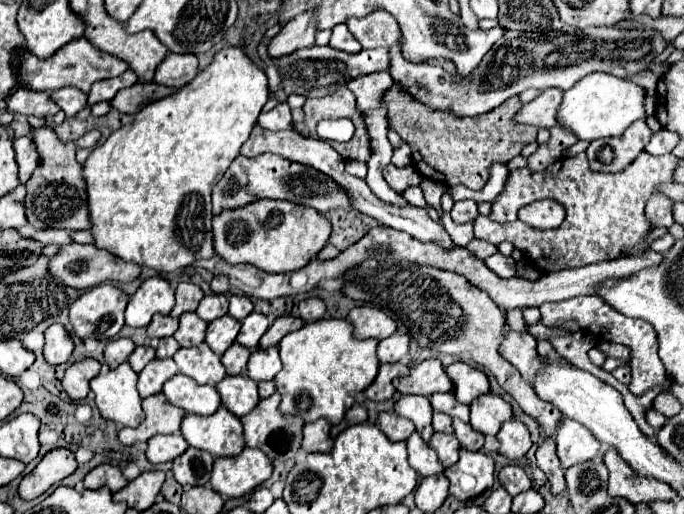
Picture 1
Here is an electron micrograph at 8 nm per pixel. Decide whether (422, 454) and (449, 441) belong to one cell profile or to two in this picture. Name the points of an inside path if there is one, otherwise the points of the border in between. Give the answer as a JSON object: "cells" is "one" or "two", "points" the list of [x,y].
{"cells":"two","points":[[429,443],[429,446],[431,446],[431,448],[435,452],[437,452],[442,467],[445,467],[446,469]]}

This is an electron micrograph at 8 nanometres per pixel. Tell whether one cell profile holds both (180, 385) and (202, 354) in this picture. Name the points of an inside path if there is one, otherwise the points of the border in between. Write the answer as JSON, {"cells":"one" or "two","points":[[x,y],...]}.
{"cells":"two","points":[[179,373],[184,374],[189,378],[192,378],[193,380],[195,380],[195,382],[198,382],[199,384],[216,386]]}

